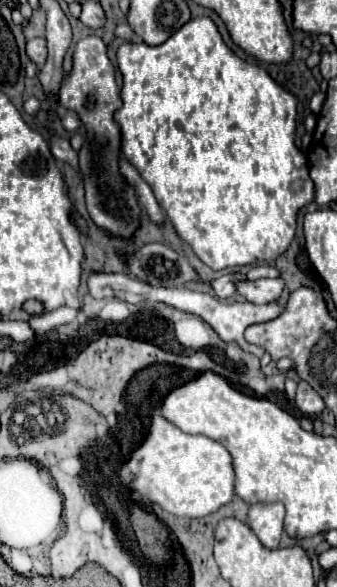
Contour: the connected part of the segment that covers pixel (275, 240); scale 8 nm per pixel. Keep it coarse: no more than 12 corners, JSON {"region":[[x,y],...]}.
{"region":[[209,17],[123,43],[123,153],[213,271],[315,199],[297,99]]}

